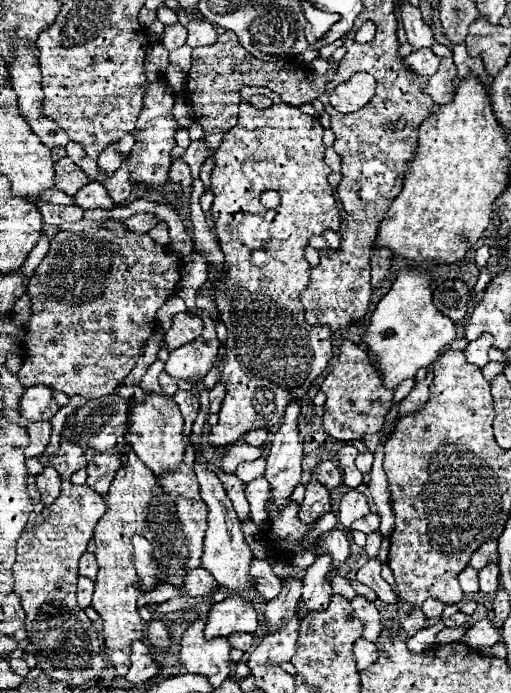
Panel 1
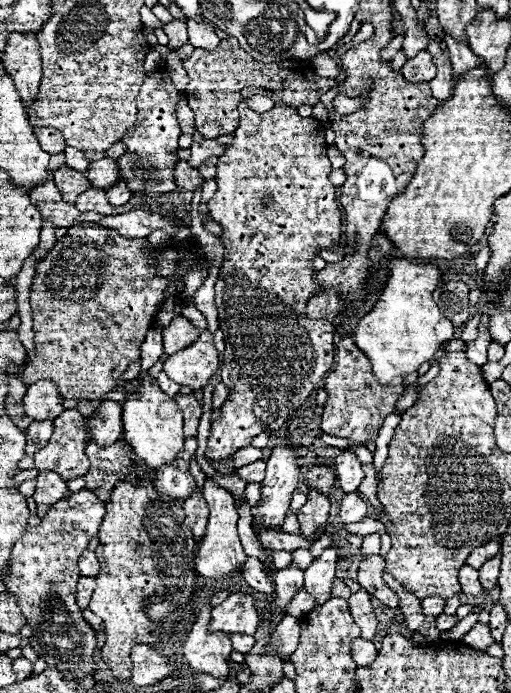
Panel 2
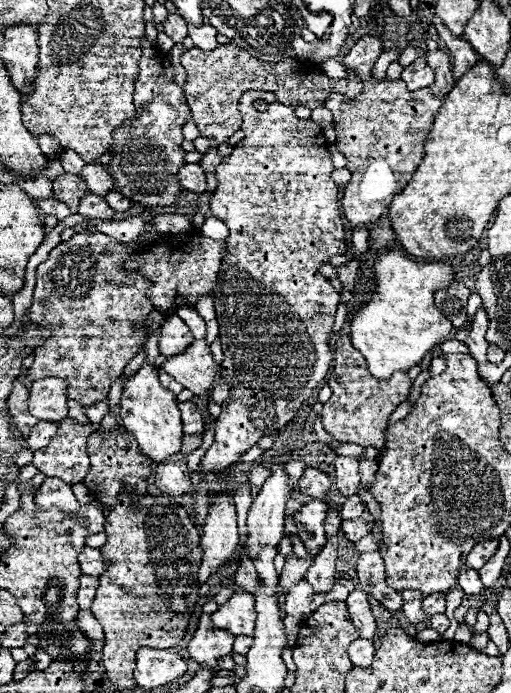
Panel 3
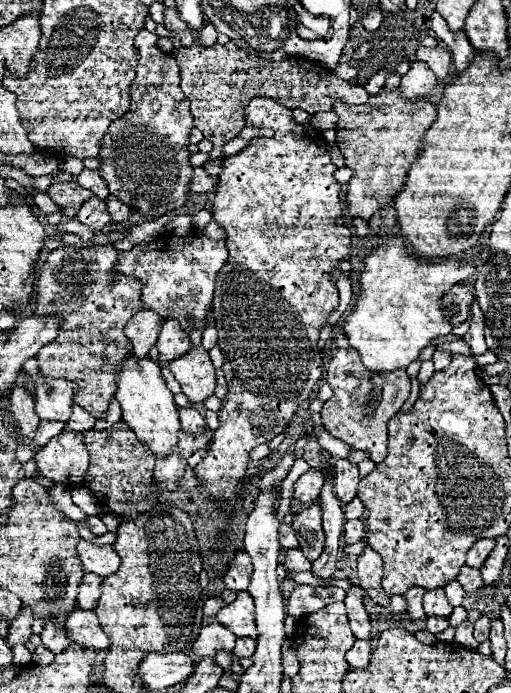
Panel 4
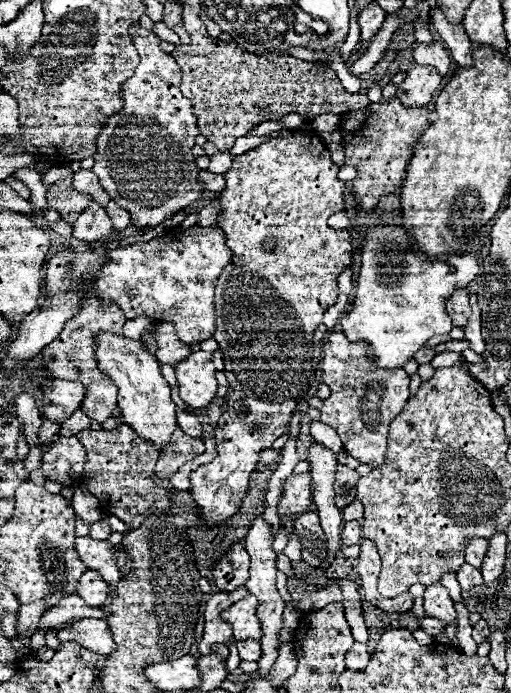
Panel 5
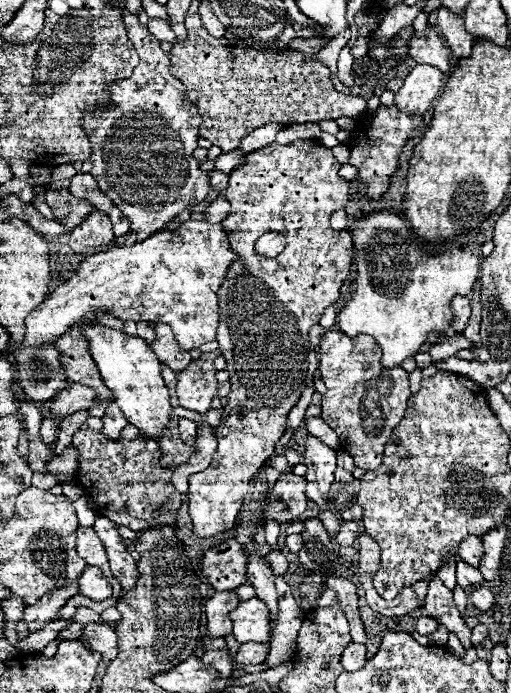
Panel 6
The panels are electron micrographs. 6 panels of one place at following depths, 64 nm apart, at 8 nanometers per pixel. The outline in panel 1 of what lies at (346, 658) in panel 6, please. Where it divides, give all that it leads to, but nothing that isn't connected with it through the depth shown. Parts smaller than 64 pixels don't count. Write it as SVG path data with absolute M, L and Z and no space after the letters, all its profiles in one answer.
M360 638L360 640L354 644L354 658L356 658L358 670L366 670L366 668L372 666L372 664L376 662L376 658L378 658L376 644Z

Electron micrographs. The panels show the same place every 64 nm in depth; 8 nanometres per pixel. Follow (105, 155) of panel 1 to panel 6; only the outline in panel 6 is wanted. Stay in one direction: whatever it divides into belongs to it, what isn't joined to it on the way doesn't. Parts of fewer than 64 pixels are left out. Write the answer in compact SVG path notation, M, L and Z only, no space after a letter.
M76 174L70 182L72 182L72 184L70 184L70 192L72 192L76 198L88 200L88 202L92 202L92 206L96 206L100 212L108 214L112 202L110 202L110 198L106 198L106 196L100 192L100 188L98 188L98 184L96 184L96 180L94 180L92 174Z

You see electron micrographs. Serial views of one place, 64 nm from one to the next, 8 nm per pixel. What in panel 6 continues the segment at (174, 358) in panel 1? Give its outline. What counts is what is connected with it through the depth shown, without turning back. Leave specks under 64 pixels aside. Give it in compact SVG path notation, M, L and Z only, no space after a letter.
M202 352L198 360L192 360L182 372L178 372L176 392L180 406L206 414L212 408L212 398L216 396L216 352Z

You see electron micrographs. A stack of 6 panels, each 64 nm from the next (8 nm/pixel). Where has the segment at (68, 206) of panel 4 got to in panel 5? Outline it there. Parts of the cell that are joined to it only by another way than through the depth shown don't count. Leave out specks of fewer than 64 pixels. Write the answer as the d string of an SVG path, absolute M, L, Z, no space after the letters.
M52 184L48 186L46 198L54 210L62 214L62 220L68 224L74 224L78 214L86 210L86 206L92 202L92 198L86 198L86 194L78 194L72 186L66 184Z

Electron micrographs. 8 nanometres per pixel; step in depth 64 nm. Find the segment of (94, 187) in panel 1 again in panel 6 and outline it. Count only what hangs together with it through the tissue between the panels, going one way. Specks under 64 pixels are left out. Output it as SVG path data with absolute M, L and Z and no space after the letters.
M94 210L86 216L86 220L82 220L70 234L70 248L76 254L84 254L90 248L108 244L114 240L112 234L112 222L106 214L102 214L100 210Z

